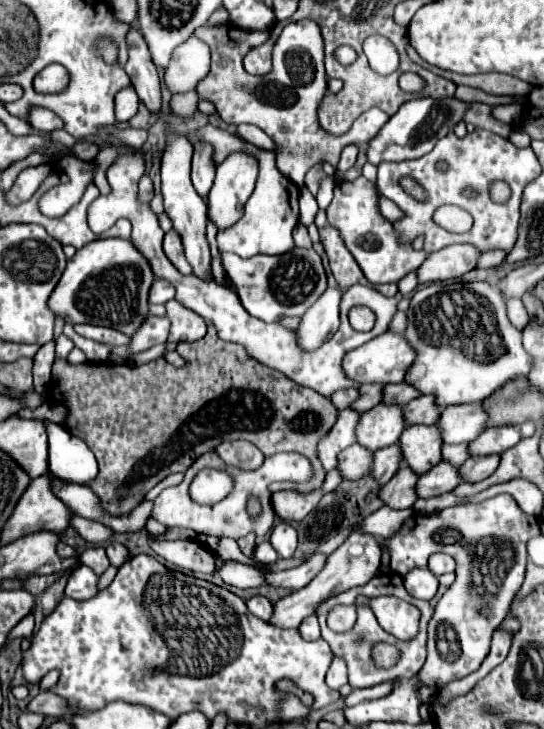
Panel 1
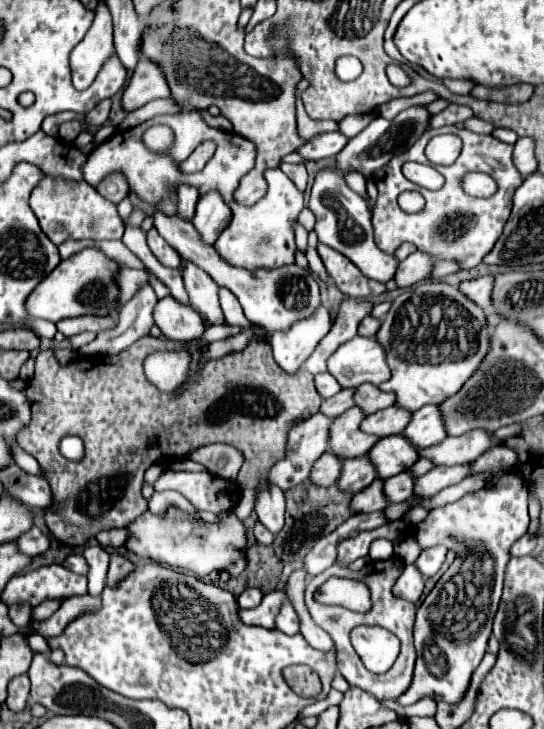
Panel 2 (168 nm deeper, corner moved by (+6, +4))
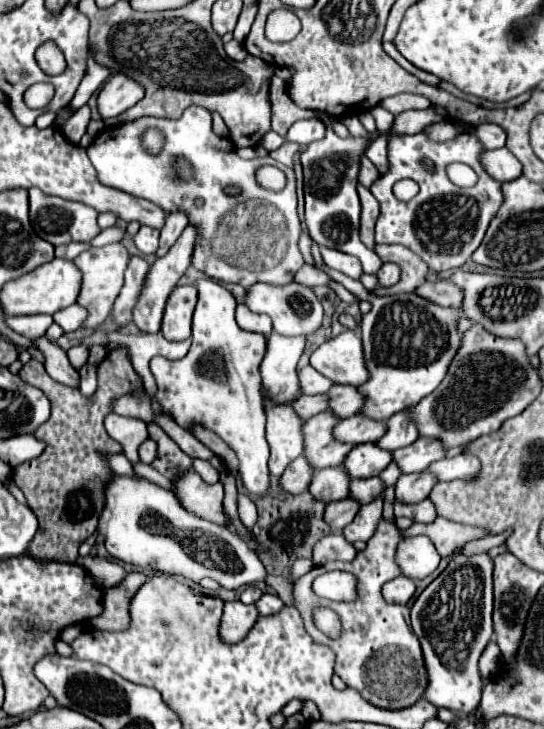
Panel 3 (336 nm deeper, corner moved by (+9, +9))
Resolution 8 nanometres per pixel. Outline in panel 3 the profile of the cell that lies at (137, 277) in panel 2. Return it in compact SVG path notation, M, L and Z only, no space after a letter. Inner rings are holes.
M108 244L102 248L90 248L82 252L74 262L78 268L82 268L82 290L78 296L78 304L82 304L88 310L84 326L98 328L108 318L114 300L118 298L118 292L124 284L124 270L128 268L130 262L130 254L122 244Z

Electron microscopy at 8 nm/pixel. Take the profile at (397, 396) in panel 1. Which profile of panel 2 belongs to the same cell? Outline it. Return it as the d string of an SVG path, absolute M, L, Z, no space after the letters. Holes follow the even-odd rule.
M365 383L365 385L355 387L353 401L365 415L371 415L375 411L381 411L381 409L395 405L395 395L383 393L383 391L379 391L379 387Z

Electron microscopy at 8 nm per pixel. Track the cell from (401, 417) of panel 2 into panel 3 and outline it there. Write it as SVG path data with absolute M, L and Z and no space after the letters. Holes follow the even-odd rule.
M356 414L346 420L340 420L338 426L334 428L334 436L340 442L352 442L352 444L378 442L382 432L386 432L386 422L368 418L364 414Z

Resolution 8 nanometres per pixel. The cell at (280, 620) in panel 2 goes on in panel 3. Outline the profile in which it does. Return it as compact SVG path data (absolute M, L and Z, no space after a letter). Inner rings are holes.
M264 594L264 596L256 602L256 606L258 606L260 616L274 616L274 614L278 614L278 610L284 608L282 600L280 600L276 594Z

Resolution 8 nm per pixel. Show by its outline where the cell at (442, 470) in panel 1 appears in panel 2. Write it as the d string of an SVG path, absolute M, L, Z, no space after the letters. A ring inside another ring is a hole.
M399 473L383 481L383 493L389 503L407 501L413 495L413 477L409 473Z

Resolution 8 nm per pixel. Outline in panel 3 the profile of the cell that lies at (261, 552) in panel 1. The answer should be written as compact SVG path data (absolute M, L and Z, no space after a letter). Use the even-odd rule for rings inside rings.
M238 494L238 514L246 528L252 528L258 522L258 512L254 502L246 494Z

